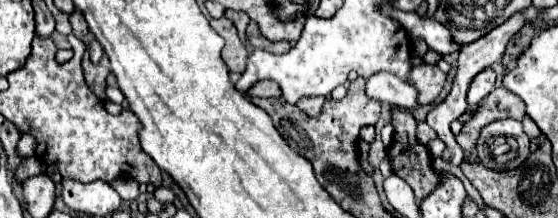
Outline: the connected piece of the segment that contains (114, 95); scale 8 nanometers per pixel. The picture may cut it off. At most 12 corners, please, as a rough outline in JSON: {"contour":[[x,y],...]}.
{"contour":[[112,74],[106,80],[108,100],[126,106],[124,94],[118,86],[110,84],[116,80]]}

